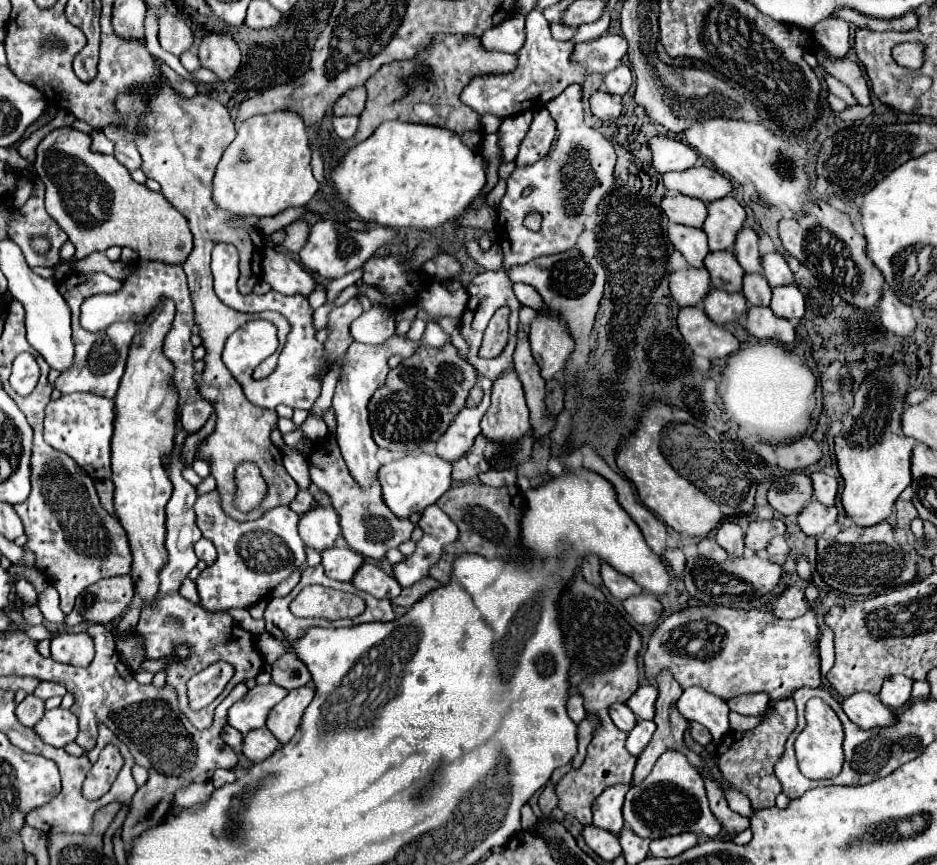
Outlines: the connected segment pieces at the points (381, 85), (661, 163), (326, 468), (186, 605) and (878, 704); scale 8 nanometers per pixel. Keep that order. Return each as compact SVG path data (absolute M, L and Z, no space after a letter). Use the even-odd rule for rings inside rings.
M437 34L429 48L421 50L411 60L395 60L383 64L367 82L367 104L359 116L359 128L353 138L355 144L367 140L375 128L387 120L417 122L417 124L435 124L457 132L471 150L477 150L481 144L481 122L479 116L463 106L459 94L463 86L475 76L489 74L509 74L517 68L517 56L497 50L485 50L481 38L469 34Z
M663 134L653 138L649 142L649 146L651 146L651 152L653 152L653 166L661 174L689 170L699 160L697 152L691 146L687 146L679 140L673 140L669 136L663 136Z
M327 434L325 438L313 442L307 462L309 462L313 484L317 484L323 492L329 494L335 512L339 512L343 536L355 552L379 560L385 556L385 552L389 548L397 548L401 542L411 538L411 532L415 526L407 518L397 518L387 508L387 504L383 502L383 492L381 492L379 480L375 478L369 488L363 488L351 478L333 434Z
M179 593L163 597L152 607L144 607L141 610L135 632L143 639L145 656L149 660L161 660L161 658L175 656L175 662L165 666L163 672L167 674L167 684L177 690L181 712L187 716L187 720L197 730L207 730L211 726L211 722L213 722L216 707L229 695L231 690L237 684L245 682L249 678L255 678L261 672L261 668L265 666L265 660L259 654L257 654L257 658L253 658L253 656L249 656L251 654L249 650L241 648L239 638L233 636L233 628L235 628L235 620L229 614L207 614L207 610L203 610L201 606L189 602L187 598L183 598ZM179 644L183 644L183 646L187 646L191 650L191 654L187 658L181 658L181 656L175 654L175 646L179 646ZM251 658L259 660L259 662L251 662ZM217 660L231 662L235 666L235 674L223 692L209 706L201 711L193 712L187 706L187 688L185 688L185 684L193 674L197 674L199 670L207 668L209 664L213 664Z
M859 692L851 698L843 700L843 710L849 716L851 722L855 722L863 730L881 728L881 726L893 726L897 722L897 712L887 708L879 696Z

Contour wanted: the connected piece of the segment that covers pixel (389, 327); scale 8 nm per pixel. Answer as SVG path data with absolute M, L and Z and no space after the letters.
M373 306L369 312L363 312L353 324L351 334L357 342L365 344L383 344L395 334L395 314L389 308Z

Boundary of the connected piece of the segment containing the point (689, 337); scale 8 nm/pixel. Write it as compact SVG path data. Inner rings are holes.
M699 306L683 308L679 312L677 326L691 350L697 356L705 356L709 360L727 358L741 346L741 342L731 332L711 322Z

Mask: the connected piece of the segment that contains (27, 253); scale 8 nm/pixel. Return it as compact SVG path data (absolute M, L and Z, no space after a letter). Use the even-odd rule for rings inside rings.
M33 180L31 198L21 208L17 208L15 214L9 214L9 224L7 224L9 238L23 250L23 256L29 266L57 264L61 260L59 250L67 240L67 234L63 234L63 230L55 226L55 220L45 212L43 192L45 192L43 182ZM39 234L45 234L47 238L51 238L51 250L45 256L35 254L35 250L31 248L31 238Z

